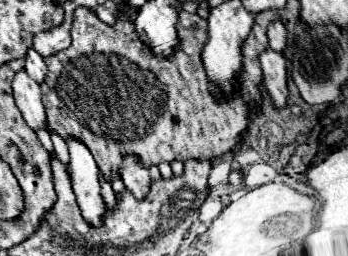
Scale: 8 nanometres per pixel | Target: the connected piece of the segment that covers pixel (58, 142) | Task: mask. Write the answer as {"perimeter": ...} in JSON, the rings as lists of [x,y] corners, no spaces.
{"perimeter":[[[49,129],[49,133],[51,133],[51,141],[53,141],[53,147],[55,147],[57,157],[59,157],[63,163],[67,163],[67,161],[69,161],[69,151],[67,151],[65,139],[63,139],[57,131],[51,131],[51,129]]]}

